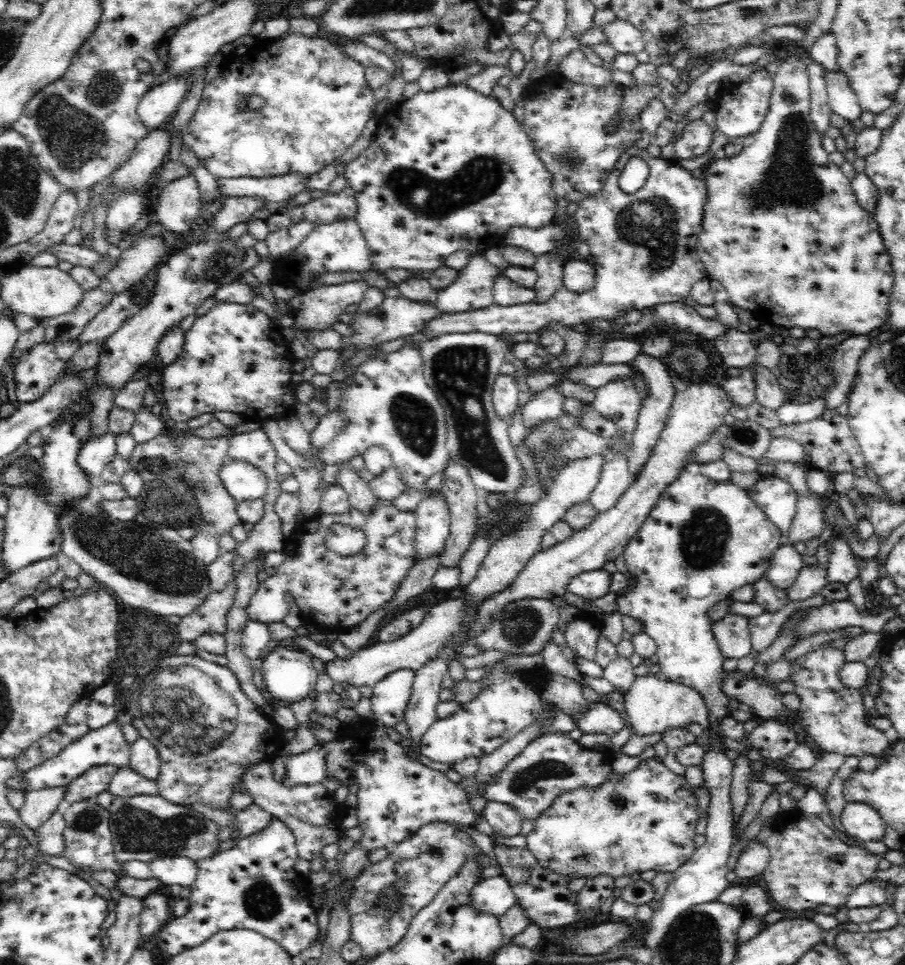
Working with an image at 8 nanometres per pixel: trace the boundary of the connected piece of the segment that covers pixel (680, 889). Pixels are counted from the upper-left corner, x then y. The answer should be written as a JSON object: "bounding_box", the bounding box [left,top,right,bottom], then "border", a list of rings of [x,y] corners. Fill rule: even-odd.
{"bounding_box":[643,741,735,949],"border":[[[710,741],[708,749],[710,750],[705,752],[701,767],[702,787],[707,790],[709,796],[708,819],[704,834],[706,841],[701,847],[695,848],[694,852],[690,854],[690,858],[673,872],[666,894],[660,900],[662,906],[659,910],[654,911],[649,922],[650,930],[644,934],[643,944],[650,946],[650,948],[658,949],[662,938],[670,930],[670,925],[676,920],[677,915],[690,907],[718,900],[719,894],[730,885],[726,879],[726,873],[729,872],[726,867],[726,860],[728,860],[728,854],[730,854],[730,848],[733,844],[732,830],[735,818],[730,796],[733,760],[724,755],[725,748],[722,744],[715,744],[715,742]]]}

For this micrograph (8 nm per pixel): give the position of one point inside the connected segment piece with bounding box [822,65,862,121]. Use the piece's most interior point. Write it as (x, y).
(842, 100)

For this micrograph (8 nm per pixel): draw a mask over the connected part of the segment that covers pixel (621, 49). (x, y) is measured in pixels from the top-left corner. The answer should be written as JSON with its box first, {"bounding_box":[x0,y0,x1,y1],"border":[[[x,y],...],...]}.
{"bounding_box":[598,19,645,53],"border":[[[617,19],[598,27],[605,37],[602,43],[610,45],[616,53],[635,53],[645,48],[643,34],[630,22]]]}

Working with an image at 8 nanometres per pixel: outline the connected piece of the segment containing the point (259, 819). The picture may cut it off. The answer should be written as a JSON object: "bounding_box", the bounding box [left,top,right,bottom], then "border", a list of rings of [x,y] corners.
{"bounding_box":[221,801,273,838],"border":[[[231,801],[226,802],[226,806],[222,806],[221,810],[225,810],[234,816],[232,823],[228,825],[233,831],[234,837],[246,838],[262,831],[269,823],[273,816],[262,810],[260,806],[252,803],[244,809],[235,809],[231,805]]]}

